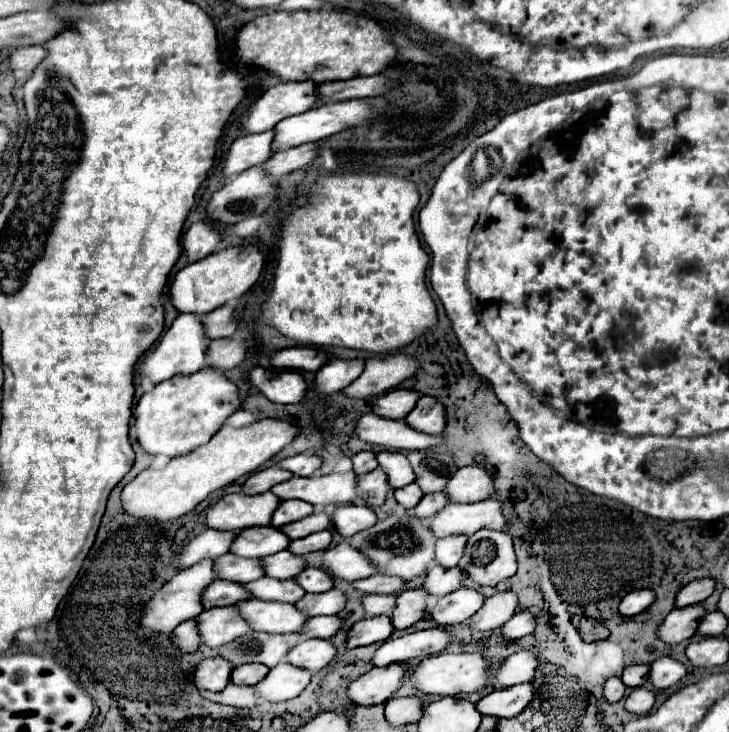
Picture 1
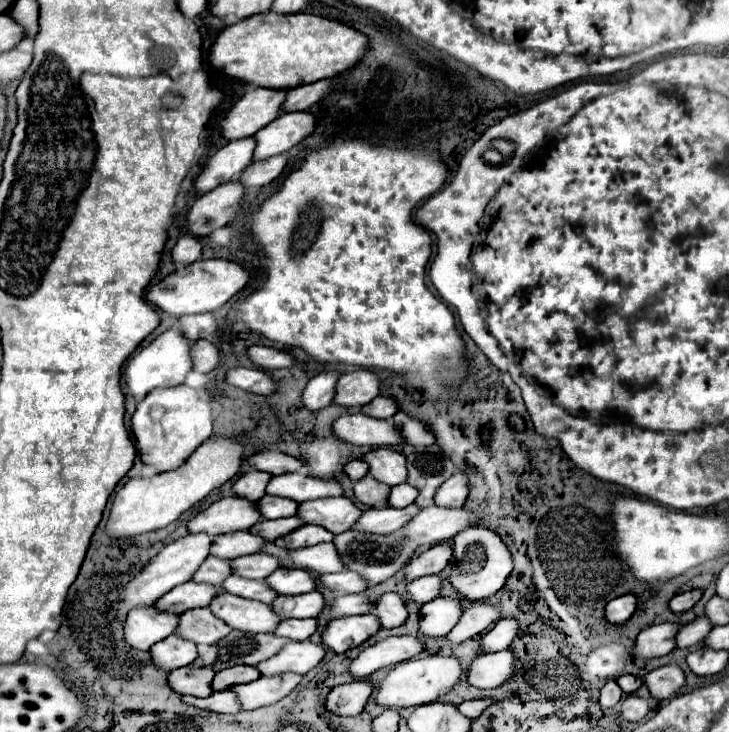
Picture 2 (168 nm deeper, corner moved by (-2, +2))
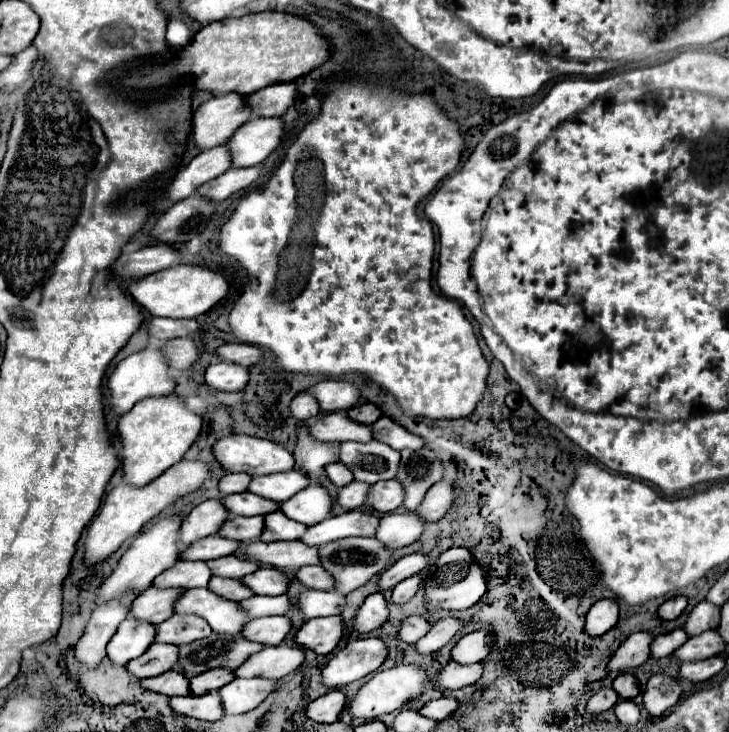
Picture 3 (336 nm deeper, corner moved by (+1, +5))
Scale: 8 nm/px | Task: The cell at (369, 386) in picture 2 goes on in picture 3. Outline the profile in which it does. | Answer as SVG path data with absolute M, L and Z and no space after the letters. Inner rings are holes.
M327 379L305 393L313 395L321 407L321 411L331 413L331 411L341 411L341 409L351 409L355 401L359 399L359 387L355 383L343 381L343 379Z

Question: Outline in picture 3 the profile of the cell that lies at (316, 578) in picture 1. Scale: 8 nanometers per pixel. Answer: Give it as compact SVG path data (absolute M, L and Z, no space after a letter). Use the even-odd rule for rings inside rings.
M259 567L255 573L241 577L241 583L255 595L283 595L287 593L287 577L279 569Z

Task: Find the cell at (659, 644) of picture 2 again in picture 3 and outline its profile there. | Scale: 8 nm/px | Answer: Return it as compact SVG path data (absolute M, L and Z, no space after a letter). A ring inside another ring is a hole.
M633 633L629 635L621 647L613 653L613 657L609 659L609 673L615 671L625 671L625 669L633 669L643 665L649 659L649 647L651 647L653 635L651 633Z

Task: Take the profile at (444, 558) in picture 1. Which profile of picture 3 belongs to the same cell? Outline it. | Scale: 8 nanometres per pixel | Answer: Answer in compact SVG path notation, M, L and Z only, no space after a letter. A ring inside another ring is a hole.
M413 553L407 557L401 557L399 561L395 561L391 567L387 567L381 577L379 577L379 589L387 591L393 589L393 585L397 585L399 581L403 581L409 575L419 573L423 567L429 565L429 557L421 555L421 553Z

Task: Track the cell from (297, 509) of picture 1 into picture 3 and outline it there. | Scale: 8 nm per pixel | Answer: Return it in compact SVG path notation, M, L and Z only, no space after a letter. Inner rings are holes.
M249 491L225 495L221 499L221 503L225 505L225 509L231 515L243 515L243 517L249 517L249 515L265 515L265 513L271 513L273 509L279 509L277 503L273 503L269 499L261 499L261 497L257 497L257 495L249 493Z

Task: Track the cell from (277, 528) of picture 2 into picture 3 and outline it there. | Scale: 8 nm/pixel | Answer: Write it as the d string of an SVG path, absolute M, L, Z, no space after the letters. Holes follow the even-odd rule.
M261 515L259 517L231 517L219 527L217 535L239 541L239 543L249 543L249 541L259 539L261 529L263 529Z

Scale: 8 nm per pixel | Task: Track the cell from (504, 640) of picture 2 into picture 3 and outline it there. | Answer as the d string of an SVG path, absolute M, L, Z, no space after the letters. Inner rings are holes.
M477 631L477 633L469 633L465 637L461 637L455 647L451 649L451 659L461 663L461 665L471 665L471 663L479 663L487 657L489 653L489 633L485 631Z

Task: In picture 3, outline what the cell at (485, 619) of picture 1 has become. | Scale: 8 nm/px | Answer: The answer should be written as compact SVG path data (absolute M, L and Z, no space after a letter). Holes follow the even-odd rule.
M445 617L441 621L437 621L429 633L425 633L413 647L417 653L421 655L429 655L429 653L435 653L439 651L443 645L447 645L447 641L457 633L459 625L457 625L457 619L453 617Z

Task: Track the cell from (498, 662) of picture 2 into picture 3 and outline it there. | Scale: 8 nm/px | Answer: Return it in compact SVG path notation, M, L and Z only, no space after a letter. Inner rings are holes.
M449 661L435 677L435 685L439 689L461 689L465 685L473 685L483 675L483 663L473 665L457 665Z

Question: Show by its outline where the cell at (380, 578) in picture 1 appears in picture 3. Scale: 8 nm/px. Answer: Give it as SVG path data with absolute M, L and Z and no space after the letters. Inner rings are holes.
M307 565L295 571L295 579L309 589L333 589L333 577L321 569L321 565Z

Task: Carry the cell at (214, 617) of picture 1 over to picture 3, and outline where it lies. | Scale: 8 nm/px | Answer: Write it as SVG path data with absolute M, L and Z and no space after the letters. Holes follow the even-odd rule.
M169 617L155 629L155 643L171 643L171 645L185 645L197 639L205 639L211 635L209 625L199 621L199 617Z

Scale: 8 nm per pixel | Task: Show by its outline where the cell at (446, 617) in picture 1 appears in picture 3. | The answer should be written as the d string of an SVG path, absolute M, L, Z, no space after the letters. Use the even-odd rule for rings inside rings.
M407 617L407 619L403 619L397 637L401 641L413 645L417 639L421 639L429 631L429 627L431 625L429 625L429 621L425 617Z

